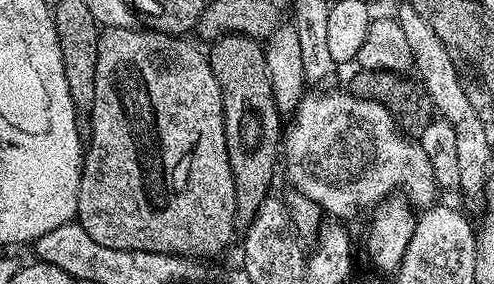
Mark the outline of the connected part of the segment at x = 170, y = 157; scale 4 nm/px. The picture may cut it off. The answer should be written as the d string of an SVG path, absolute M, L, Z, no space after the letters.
M107 27L99 34L98 37L98 56L96 57L96 97L94 104L88 116L90 122L90 139L88 135L88 146L84 151L82 161L82 180L80 181L80 189L78 190L78 214L76 221L84 229L84 233L88 233L88 237L92 237L92 241L98 242L99 245L108 245L108 249L124 249L125 251L143 251L144 253L164 253L165 255L184 255L187 257L203 257L202 255L216 255L224 250L226 246L234 239L234 231L236 232L236 189L232 181L232 165L228 161L228 145L226 144L226 134L224 133L224 109L222 108L222 90L216 81L216 77L210 68L210 60L207 52L202 51L198 47L193 47L186 37L177 35L166 35L162 31L153 29L145 29L146 31L138 31L133 27Z

